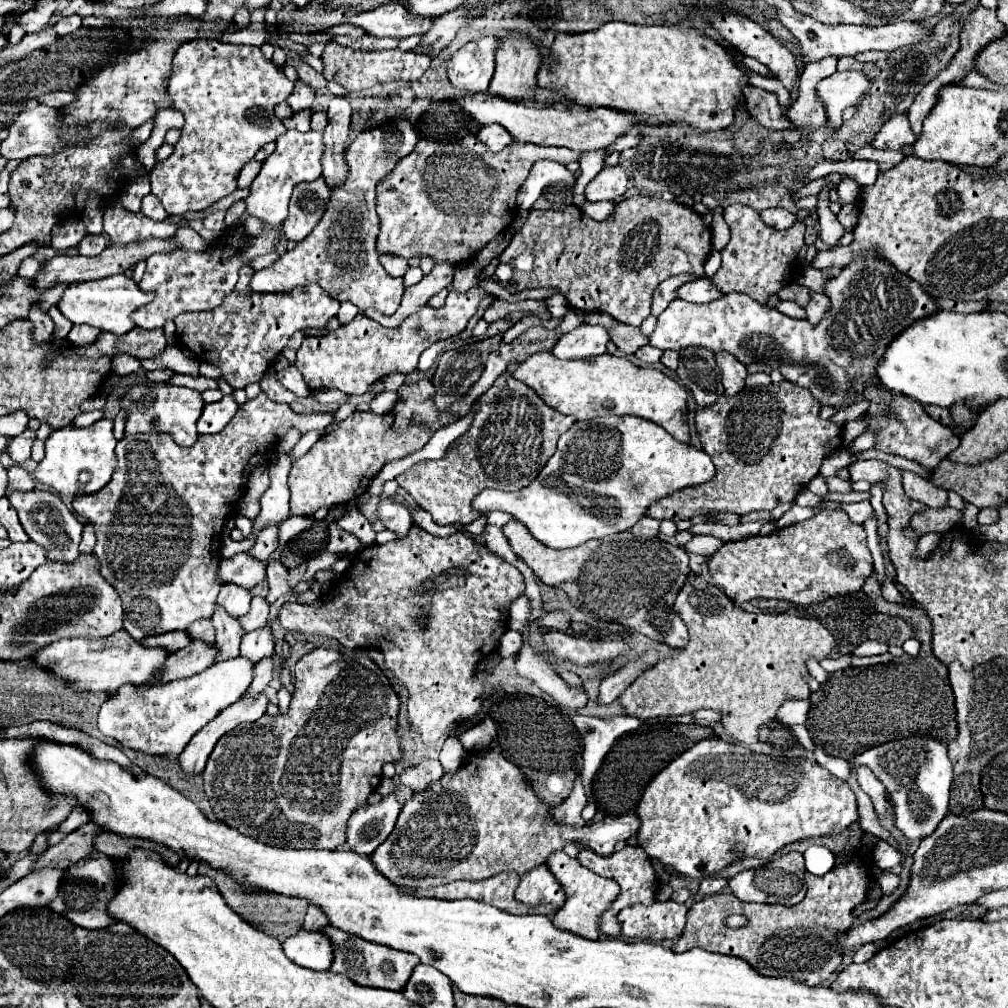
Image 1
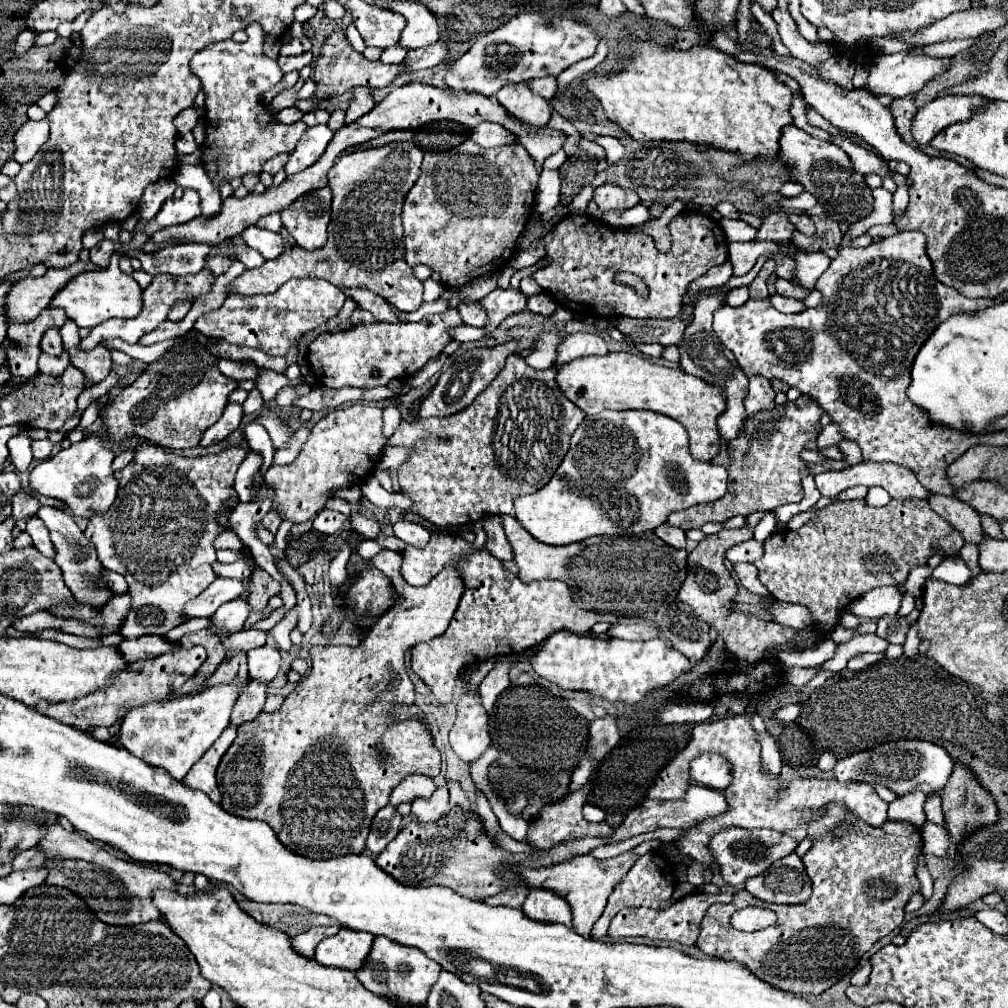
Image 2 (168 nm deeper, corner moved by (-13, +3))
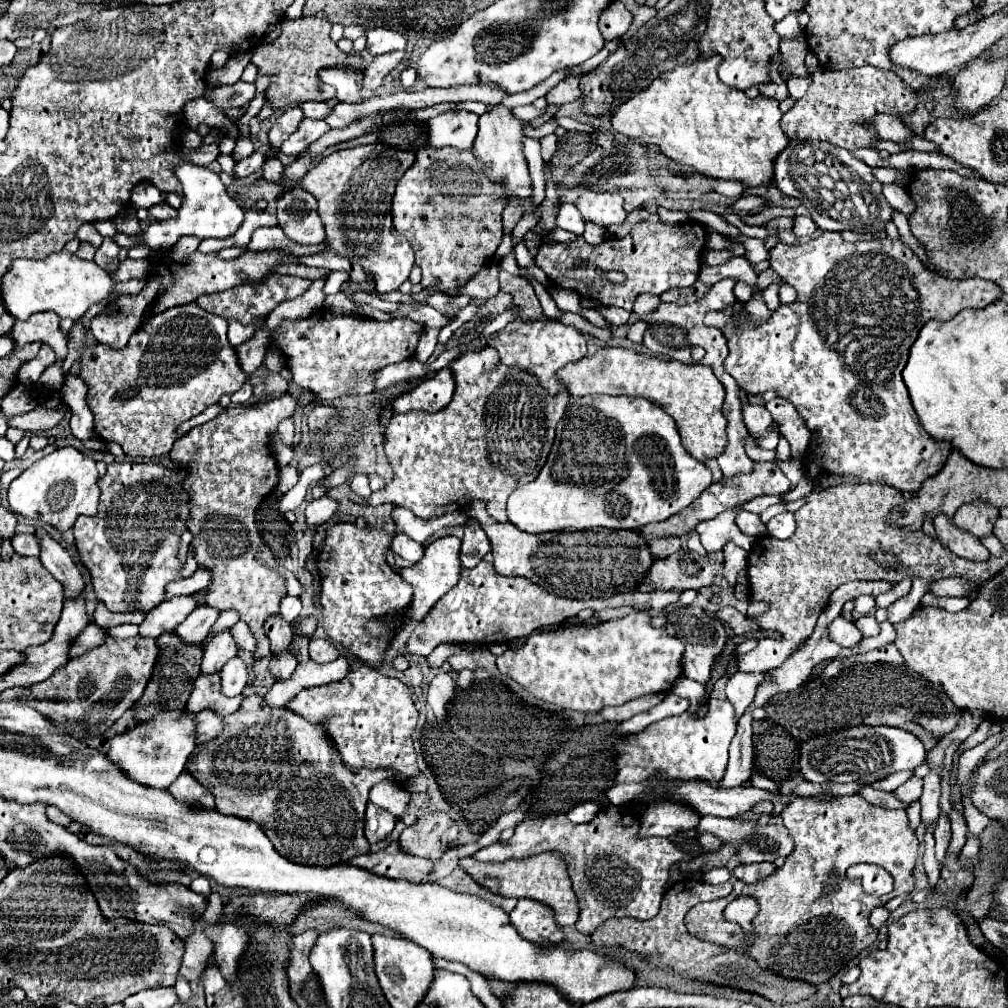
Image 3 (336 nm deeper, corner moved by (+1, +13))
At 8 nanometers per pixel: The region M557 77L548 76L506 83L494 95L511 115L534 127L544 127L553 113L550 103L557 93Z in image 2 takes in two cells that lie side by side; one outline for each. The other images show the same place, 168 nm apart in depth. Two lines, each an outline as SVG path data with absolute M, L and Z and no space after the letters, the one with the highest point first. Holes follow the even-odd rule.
M548 76L528 80L531 90L538 95L544 96L549 102L552 101L553 96L557 93L557 77Z
M528 80L506 83L494 96L504 110L534 127L547 125L554 111L548 99L531 90Z

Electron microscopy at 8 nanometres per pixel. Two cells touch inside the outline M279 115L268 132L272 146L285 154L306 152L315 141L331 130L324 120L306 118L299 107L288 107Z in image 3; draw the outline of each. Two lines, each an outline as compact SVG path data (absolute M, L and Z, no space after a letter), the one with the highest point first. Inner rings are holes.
M288 107L282 115L279 115L268 132L268 139L272 146L281 148L281 144L297 132L299 124L306 119L299 107Z
M306 118L299 124L297 132L292 133L281 144L280 150L285 154L299 154L300 151L306 152L312 143L320 140L320 137L329 132L331 128L324 120Z

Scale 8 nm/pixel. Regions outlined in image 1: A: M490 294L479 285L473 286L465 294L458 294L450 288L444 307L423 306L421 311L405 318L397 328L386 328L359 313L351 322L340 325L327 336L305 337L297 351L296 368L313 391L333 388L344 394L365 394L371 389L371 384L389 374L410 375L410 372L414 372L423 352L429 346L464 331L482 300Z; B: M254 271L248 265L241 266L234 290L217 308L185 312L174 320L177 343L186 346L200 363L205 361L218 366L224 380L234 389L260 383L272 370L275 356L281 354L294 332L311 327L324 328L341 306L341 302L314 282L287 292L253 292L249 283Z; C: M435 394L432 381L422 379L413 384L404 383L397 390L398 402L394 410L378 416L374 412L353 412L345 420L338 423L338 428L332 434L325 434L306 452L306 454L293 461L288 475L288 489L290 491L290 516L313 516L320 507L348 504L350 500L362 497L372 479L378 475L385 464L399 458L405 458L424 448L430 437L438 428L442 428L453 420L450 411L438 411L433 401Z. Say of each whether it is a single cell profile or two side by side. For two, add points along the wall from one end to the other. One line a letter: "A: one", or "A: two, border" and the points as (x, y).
A: one
B: one
C: one

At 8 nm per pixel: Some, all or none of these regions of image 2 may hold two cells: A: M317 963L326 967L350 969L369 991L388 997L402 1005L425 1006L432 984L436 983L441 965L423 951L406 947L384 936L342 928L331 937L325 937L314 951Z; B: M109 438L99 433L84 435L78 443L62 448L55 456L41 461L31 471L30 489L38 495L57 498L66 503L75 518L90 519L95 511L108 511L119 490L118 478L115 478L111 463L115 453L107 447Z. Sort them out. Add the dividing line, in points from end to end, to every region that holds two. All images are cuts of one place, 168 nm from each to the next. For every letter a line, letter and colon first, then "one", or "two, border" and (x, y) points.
A: two, border (375, 936), (363, 962), (353, 971)
B: one

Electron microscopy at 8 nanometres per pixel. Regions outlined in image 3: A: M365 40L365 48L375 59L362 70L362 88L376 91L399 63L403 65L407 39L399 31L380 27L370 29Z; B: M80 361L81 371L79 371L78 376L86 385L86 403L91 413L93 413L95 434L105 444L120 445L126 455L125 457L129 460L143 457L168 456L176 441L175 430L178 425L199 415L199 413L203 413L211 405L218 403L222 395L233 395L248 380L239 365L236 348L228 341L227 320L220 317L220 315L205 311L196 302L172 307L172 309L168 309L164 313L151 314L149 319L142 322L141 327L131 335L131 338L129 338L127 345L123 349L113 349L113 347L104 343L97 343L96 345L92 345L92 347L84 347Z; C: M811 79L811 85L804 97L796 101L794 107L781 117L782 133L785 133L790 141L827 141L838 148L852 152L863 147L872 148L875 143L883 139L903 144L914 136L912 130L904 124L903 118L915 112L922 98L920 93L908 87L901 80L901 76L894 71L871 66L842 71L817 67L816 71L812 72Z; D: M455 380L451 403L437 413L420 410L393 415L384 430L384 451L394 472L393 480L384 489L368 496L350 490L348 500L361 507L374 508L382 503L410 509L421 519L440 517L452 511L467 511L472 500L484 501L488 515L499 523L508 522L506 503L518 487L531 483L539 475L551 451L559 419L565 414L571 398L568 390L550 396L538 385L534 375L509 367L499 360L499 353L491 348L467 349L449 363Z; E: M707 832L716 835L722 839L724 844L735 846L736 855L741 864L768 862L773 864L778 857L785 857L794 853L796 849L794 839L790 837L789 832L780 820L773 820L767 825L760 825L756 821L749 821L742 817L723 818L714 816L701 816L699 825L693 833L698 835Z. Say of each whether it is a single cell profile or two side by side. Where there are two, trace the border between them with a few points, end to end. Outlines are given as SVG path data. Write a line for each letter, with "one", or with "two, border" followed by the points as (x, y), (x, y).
A: two, border (403, 50), (386, 52), (374, 57)
B: one
C: two, border (902, 120), (896, 119), (891, 115), (880, 114), (875, 119), (874, 127), (881, 139)
D: one
E: one

